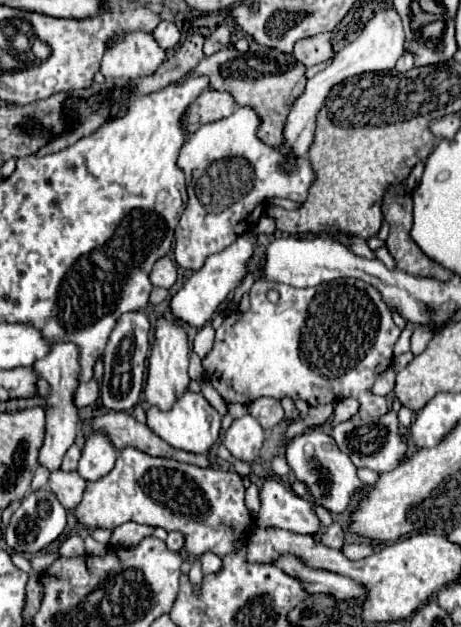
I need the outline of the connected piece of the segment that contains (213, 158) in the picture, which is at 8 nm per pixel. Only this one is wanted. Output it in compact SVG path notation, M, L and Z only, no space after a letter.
M239 106L231 116L203 124L189 134L179 152L179 168L187 178L187 206L175 230L175 260L181 268L199 270L209 254L227 248L237 236L255 228L271 198L303 202L315 172L307 158L295 158L289 170L281 164L287 156L257 138L261 120L249 106Z

